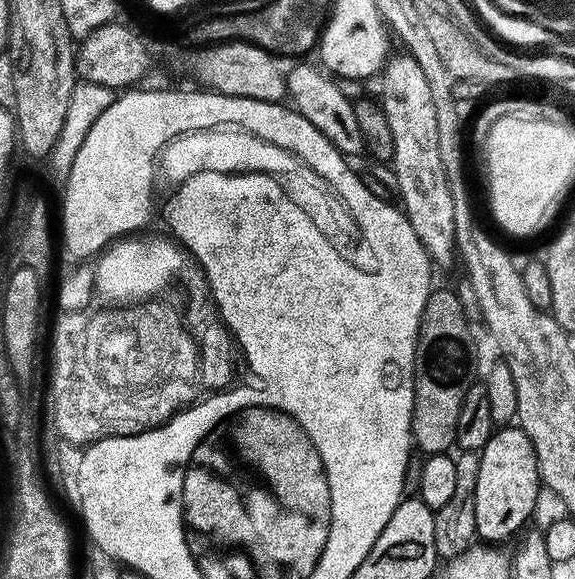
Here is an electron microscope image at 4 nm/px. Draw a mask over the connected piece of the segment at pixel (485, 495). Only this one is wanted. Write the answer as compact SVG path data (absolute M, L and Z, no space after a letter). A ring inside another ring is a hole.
M502 427L495 432L486 449L480 453L480 477L476 486L476 527L477 536L486 543L502 543L514 537L530 521L530 516L538 509L538 500L544 494L540 465L531 439L524 439L525 432L520 427Z

